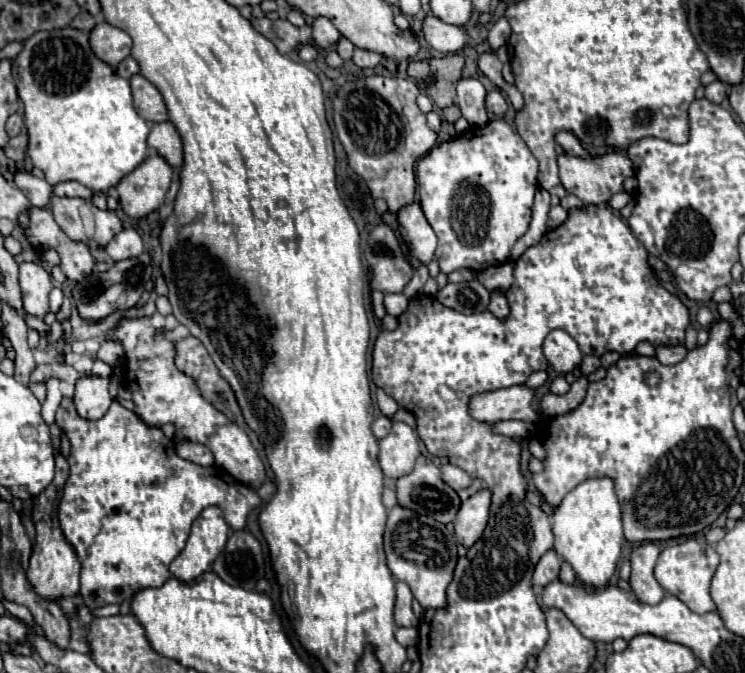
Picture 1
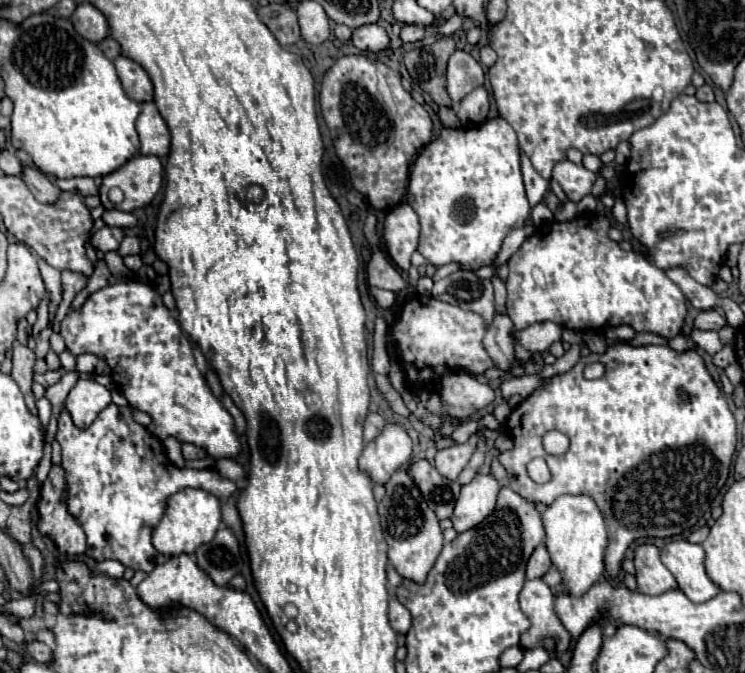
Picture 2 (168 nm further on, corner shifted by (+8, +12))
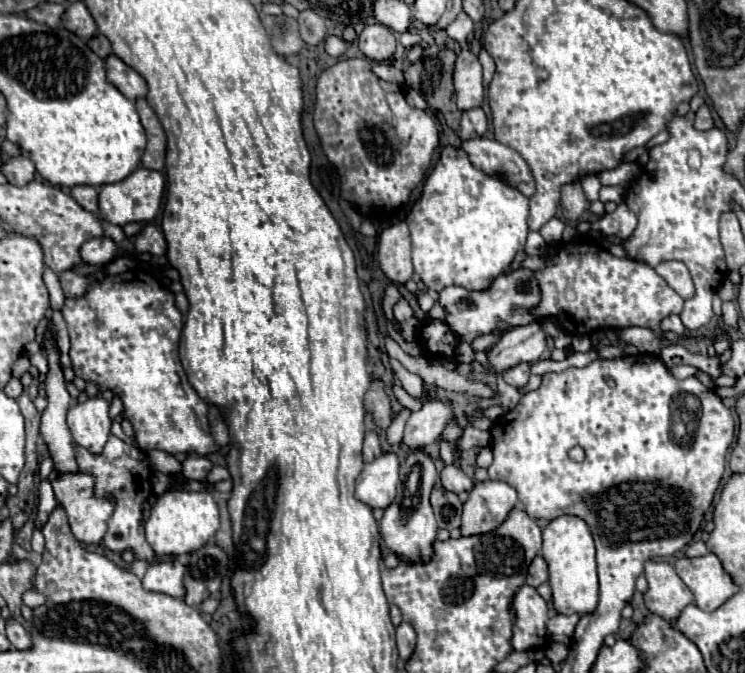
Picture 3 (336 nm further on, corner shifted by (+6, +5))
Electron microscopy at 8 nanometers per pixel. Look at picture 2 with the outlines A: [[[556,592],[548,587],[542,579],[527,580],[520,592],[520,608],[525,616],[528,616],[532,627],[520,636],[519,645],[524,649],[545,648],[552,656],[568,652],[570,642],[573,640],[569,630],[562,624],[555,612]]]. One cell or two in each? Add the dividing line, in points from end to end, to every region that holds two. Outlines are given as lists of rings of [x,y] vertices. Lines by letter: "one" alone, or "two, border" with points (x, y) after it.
A: one

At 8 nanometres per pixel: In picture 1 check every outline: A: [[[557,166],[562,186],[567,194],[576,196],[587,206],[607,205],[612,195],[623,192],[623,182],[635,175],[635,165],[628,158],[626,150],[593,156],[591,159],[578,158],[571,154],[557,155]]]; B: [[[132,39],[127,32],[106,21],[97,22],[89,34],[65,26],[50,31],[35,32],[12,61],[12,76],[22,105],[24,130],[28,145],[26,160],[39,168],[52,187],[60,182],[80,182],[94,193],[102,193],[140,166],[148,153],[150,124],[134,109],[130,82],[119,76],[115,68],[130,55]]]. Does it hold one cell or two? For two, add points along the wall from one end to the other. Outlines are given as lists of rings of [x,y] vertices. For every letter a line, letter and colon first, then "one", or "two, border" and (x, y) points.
A: one
B: two, border (88, 34), (88, 43), (91, 50), (114, 69)

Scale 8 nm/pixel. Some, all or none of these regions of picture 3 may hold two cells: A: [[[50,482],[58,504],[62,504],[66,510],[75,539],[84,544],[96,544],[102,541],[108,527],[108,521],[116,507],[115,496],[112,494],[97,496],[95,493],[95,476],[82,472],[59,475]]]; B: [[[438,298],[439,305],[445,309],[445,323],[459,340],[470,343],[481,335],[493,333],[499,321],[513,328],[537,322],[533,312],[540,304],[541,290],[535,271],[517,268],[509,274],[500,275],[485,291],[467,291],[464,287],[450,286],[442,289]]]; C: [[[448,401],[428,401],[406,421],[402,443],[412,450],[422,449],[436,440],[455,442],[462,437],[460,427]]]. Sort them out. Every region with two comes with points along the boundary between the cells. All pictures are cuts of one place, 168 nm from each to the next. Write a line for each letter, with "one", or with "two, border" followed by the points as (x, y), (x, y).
A: one
B: one
C: two, border (453, 415), (438, 435), (439, 439)

